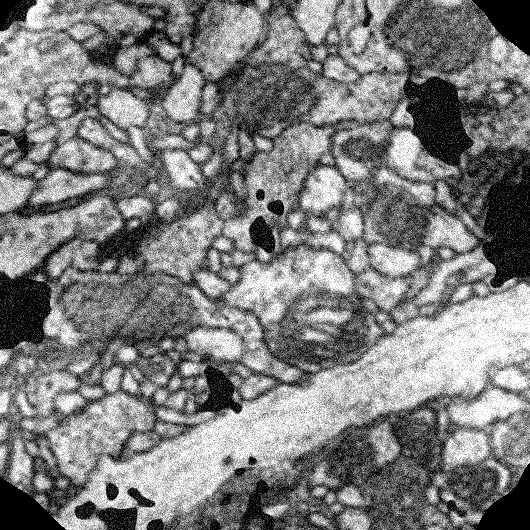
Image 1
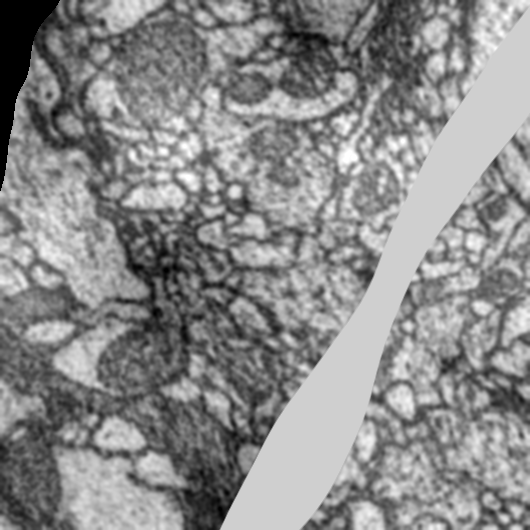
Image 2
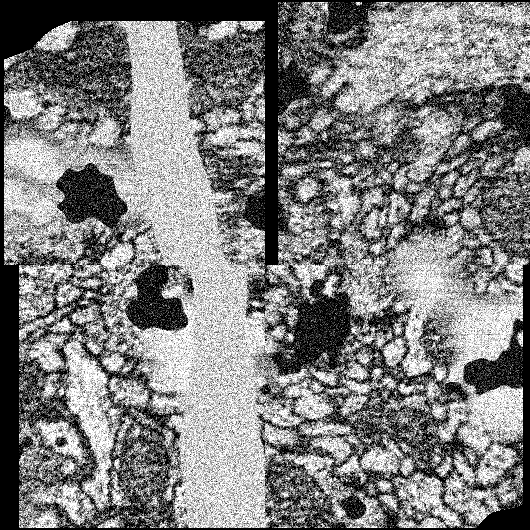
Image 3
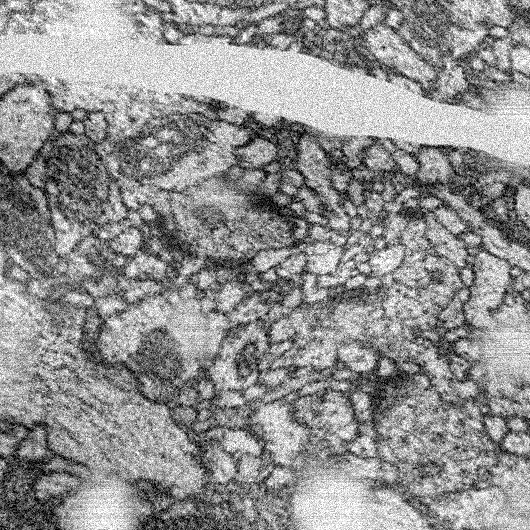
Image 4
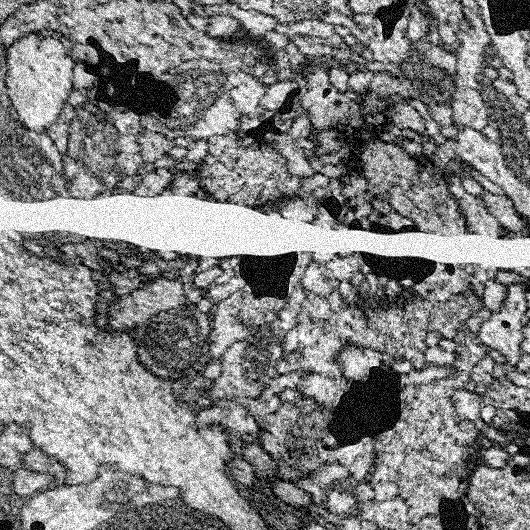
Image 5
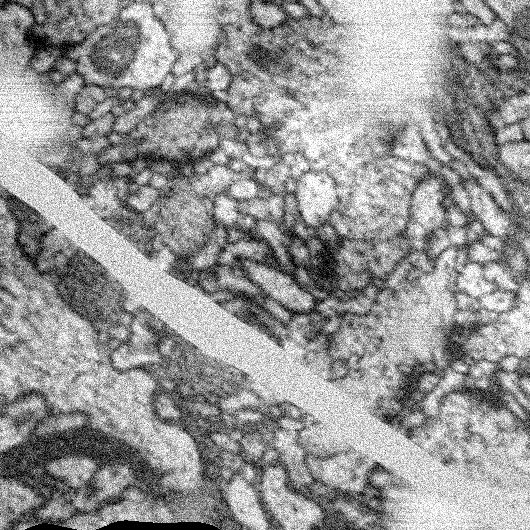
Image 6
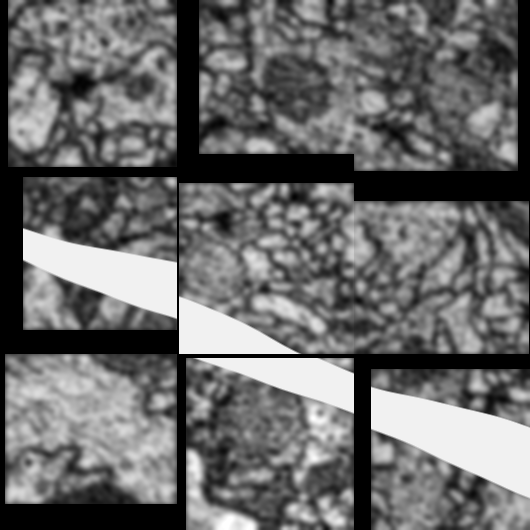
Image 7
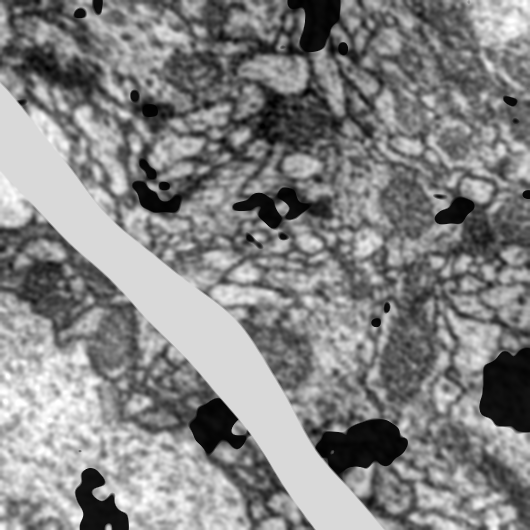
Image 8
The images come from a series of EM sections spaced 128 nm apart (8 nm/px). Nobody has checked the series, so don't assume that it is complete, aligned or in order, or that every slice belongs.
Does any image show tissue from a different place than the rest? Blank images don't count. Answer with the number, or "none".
1

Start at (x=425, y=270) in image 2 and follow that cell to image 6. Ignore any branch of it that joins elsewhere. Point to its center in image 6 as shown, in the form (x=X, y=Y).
(x=315, y=194)

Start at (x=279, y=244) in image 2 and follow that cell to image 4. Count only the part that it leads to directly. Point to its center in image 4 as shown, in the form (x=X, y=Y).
(x=237, y=363)

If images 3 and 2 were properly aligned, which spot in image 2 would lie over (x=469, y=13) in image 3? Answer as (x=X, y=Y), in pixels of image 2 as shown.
(x=58, y=264)

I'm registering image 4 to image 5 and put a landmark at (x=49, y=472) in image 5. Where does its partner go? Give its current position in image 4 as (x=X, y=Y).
(x=61, y=478)

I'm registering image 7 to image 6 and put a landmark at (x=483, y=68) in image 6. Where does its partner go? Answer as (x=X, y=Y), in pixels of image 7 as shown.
(x=473, y=71)

